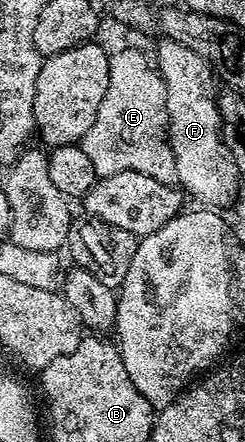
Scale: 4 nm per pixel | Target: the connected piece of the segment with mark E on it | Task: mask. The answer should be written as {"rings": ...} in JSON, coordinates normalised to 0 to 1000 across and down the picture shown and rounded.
{"rings":[[[555,106],[461,113],[441,145],[449,192],[433,192],[433,219],[416,219],[384,283],[367,283],[351,310],[318,328],[351,355],[367,355],[396,398],[543,387],[596,391],[596,400],[629,400],[629,410],[714,416],[710,346],[686,326],[678,201],[653,163]]]}

